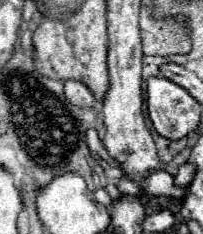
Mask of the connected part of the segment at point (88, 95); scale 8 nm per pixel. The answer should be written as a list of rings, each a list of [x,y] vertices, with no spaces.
[[[65,81],[65,97],[77,107],[91,107],[95,103],[93,93],[79,81]]]

